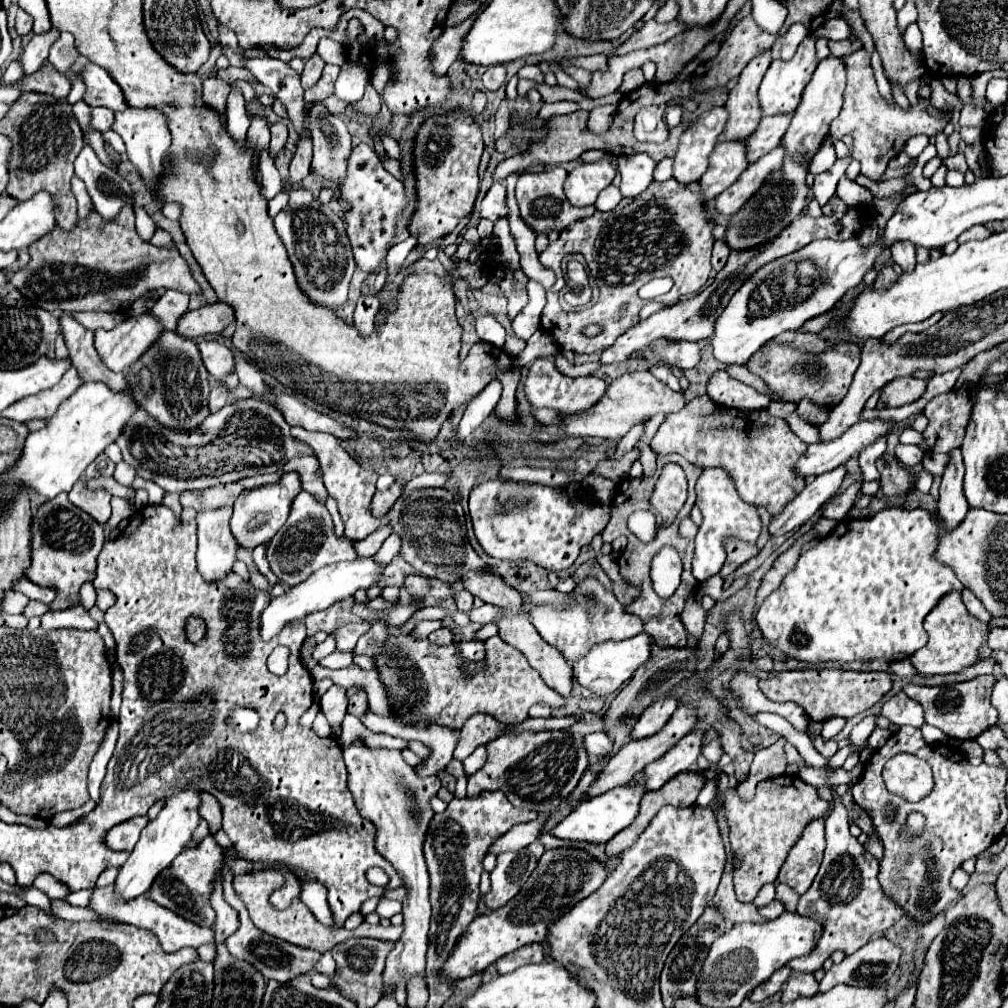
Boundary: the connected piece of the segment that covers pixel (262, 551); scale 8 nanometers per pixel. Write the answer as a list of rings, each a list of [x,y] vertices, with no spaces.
[[[259,545],[255,551],[253,551],[253,559],[255,559],[255,565],[259,569],[259,573],[263,573],[271,585],[275,585],[277,577],[271,573],[269,569],[269,563],[267,563],[267,545]]]

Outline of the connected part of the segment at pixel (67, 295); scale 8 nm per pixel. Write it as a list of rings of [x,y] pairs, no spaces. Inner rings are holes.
[[[125,207],[117,221],[103,221],[93,213],[85,221],[79,219],[77,227],[73,231],[63,231],[63,229],[53,229],[45,237],[41,237],[37,243],[29,247],[31,263],[27,269],[21,269],[17,273],[11,273],[9,281],[33,303],[37,303],[41,309],[47,311],[63,311],[71,313],[75,311],[121,311],[125,313],[131,303],[145,295],[149,289],[177,289],[183,293],[201,293],[199,285],[191,277],[191,269],[187,261],[179,255],[177,249],[165,249],[165,247],[155,247],[147,241],[143,241],[137,231],[135,231],[135,213],[133,207]]]

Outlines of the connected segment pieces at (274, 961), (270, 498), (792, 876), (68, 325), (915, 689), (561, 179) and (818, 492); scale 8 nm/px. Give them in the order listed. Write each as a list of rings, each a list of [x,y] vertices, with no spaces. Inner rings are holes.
[[[225,867],[223,875],[224,899],[235,908],[239,915],[239,921],[241,921],[237,933],[233,933],[233,935],[229,935],[229,937],[225,939],[225,945],[227,945],[227,949],[231,951],[231,955],[237,957],[237,959],[249,961],[257,971],[263,973],[265,979],[291,981],[293,977],[311,973],[311,971],[315,969],[315,963],[321,959],[321,953],[317,953],[315,949],[297,949],[297,945],[289,945],[289,943],[281,941],[281,939],[275,939],[275,937],[271,937],[271,935],[259,931],[259,929],[249,921],[249,915],[247,915],[247,911],[245,911],[245,905],[241,903],[241,900],[237,897],[233,889],[232,883],[234,877],[231,871],[229,871],[229,867]]]
[[[283,473],[277,483],[243,491],[233,505],[233,517],[231,517],[231,533],[235,535],[237,543],[243,549],[253,551],[259,543],[271,541],[271,537],[283,527],[291,509],[291,501],[295,501],[299,491],[301,491],[301,481],[297,479],[295,473]]]
[[[817,819],[805,827],[801,839],[791,849],[787,861],[779,871],[779,883],[789,885],[791,889],[803,895],[811,887],[813,877],[817,875],[817,869],[823,859],[823,849],[825,849],[825,819]]]
[[[61,315],[61,333],[65,337],[69,357],[77,369],[81,369],[83,381],[105,381],[113,391],[125,389],[127,381],[123,373],[113,373],[107,369],[97,355],[94,347],[94,332],[85,329],[81,323],[77,323],[71,315]]]
[[[981,675],[981,677],[975,677],[971,681],[937,685],[937,687],[925,687],[925,685],[907,683],[903,691],[911,699],[915,699],[917,703],[921,703],[921,707],[925,711],[925,723],[939,727],[945,735],[949,735],[953,739],[967,741],[967,739],[975,739],[985,729],[997,725],[997,711],[989,703],[993,683],[995,683],[993,675]]]
[[[551,167],[545,169],[541,173],[523,173],[517,181],[517,189],[515,189],[515,197],[517,197],[517,205],[521,211],[521,219],[539,235],[547,235],[549,231],[561,231],[565,227],[569,227],[573,221],[581,221],[589,215],[593,215],[597,209],[595,207],[583,207],[577,209],[573,207],[565,193],[563,193],[563,183],[565,183],[567,171],[563,167]]]
[[[839,465],[823,475],[817,475],[813,483],[809,483],[785,509],[781,515],[773,517],[769,525],[771,535],[785,535],[797,531],[807,519],[811,519],[821,505],[825,505],[831,497],[835,497],[841,481],[847,473],[845,465]]]

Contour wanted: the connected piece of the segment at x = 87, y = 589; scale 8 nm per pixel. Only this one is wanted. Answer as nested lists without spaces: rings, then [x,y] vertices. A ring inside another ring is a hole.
[[[91,581],[83,583],[79,595],[81,595],[81,603],[83,603],[85,609],[91,609],[95,605],[95,601],[97,601],[97,593],[95,593],[95,587],[93,587]]]

